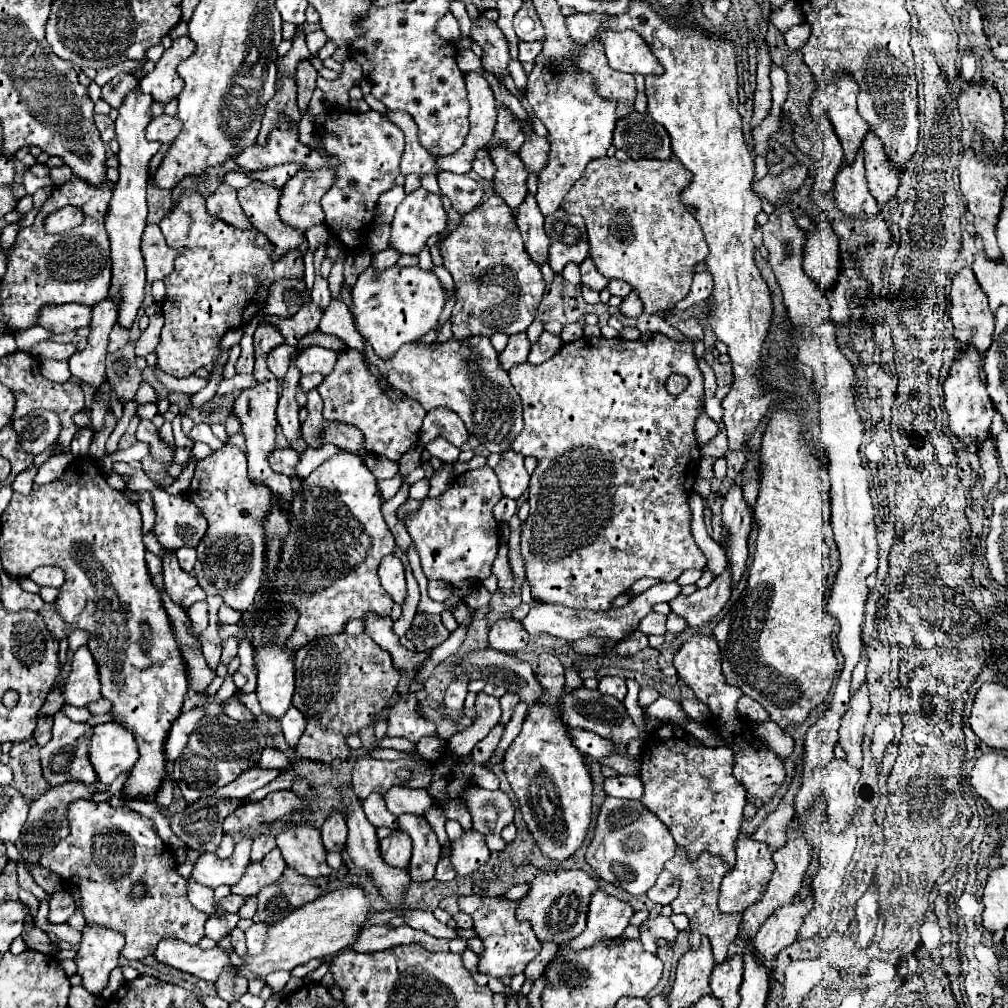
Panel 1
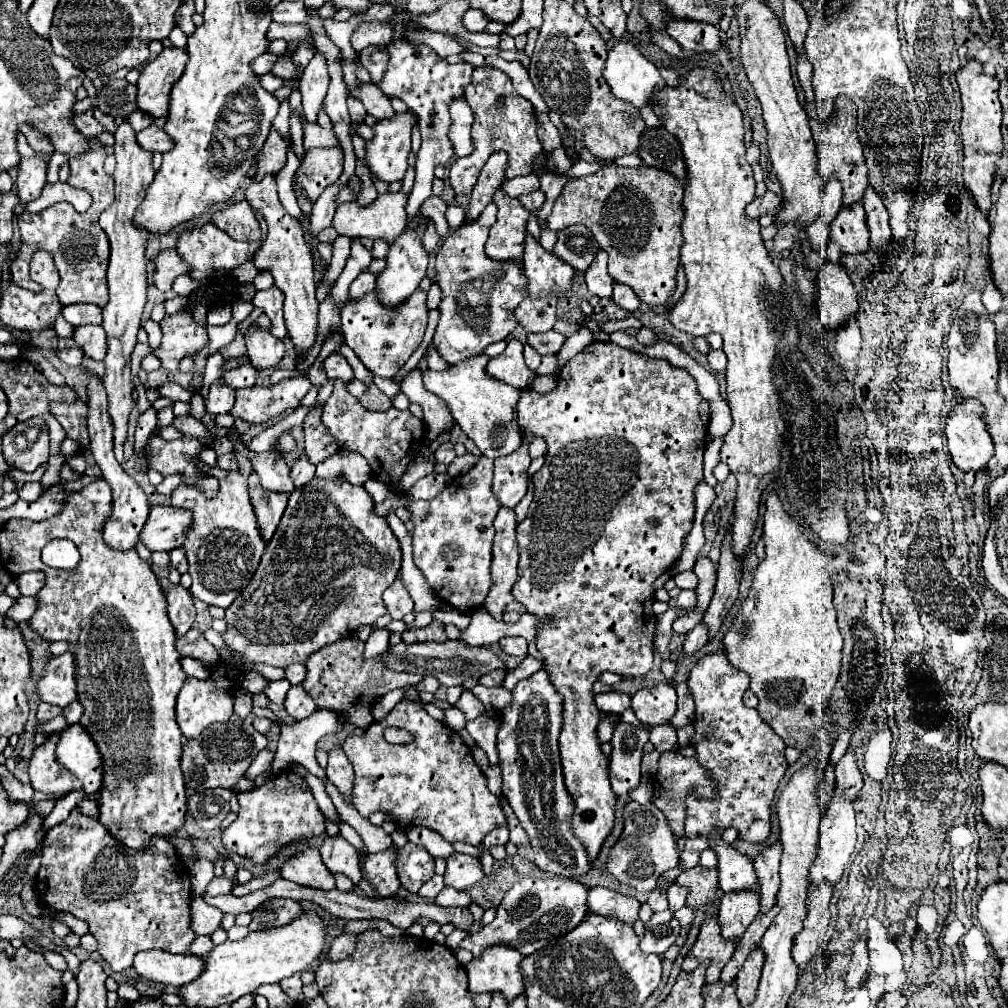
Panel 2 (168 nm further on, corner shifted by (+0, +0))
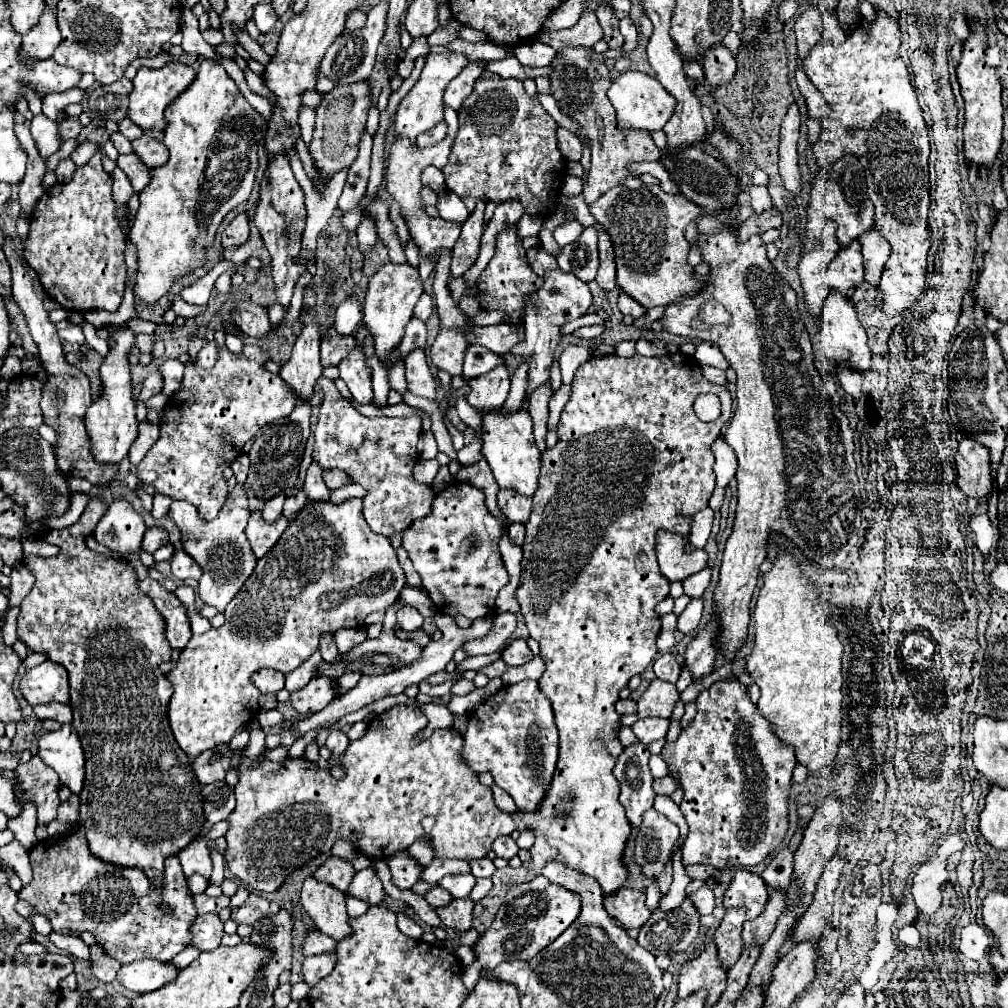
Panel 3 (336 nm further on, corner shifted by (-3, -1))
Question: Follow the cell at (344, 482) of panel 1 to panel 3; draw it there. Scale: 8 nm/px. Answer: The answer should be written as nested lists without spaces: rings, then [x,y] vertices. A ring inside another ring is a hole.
[[[349,499],[341,505],[329,501],[307,503],[289,523],[279,543],[257,561],[243,589],[231,599],[225,609],[225,625],[209,629],[203,635],[193,635],[175,667],[167,673],[173,685],[167,715],[179,747],[189,757],[199,757],[207,749],[229,743],[239,727],[257,717],[261,693],[249,681],[253,671],[261,667],[271,667],[281,673],[297,669],[317,649],[323,633],[341,627],[363,627],[363,619],[373,611],[387,611],[403,587],[405,573],[397,561],[395,549],[387,537],[371,533],[361,511],[361,499]]]

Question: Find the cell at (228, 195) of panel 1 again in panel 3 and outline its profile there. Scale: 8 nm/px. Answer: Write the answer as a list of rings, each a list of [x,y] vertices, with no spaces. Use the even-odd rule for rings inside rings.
[[[239,213],[223,231],[221,243],[225,249],[233,249],[243,245],[249,239],[249,221],[245,217],[245,213]]]

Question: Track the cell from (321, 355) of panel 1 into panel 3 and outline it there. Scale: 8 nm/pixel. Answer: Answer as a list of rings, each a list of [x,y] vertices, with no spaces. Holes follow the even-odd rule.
[[[355,347],[339,365],[341,379],[347,383],[353,401],[361,405],[369,405],[373,401],[373,389],[371,389],[371,369],[367,369],[363,351]]]

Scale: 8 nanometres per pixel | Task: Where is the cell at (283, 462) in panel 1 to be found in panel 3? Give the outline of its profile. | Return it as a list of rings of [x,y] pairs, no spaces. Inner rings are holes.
[[[279,495],[279,497],[273,497],[265,503],[265,509],[263,509],[263,517],[265,521],[277,521],[277,517],[281,515],[281,509],[283,509],[283,503],[285,503],[285,497]]]

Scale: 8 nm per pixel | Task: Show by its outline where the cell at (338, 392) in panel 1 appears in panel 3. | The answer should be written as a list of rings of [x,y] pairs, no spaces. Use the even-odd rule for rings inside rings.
[[[331,379],[317,381],[323,387],[323,403],[319,409],[319,423],[315,429],[313,461],[323,469],[341,469],[349,475],[351,483],[365,487],[363,515],[373,533],[391,537],[403,533],[415,519],[431,513],[431,501],[435,491],[429,485],[421,485],[413,479],[413,465],[417,463],[417,441],[421,435],[419,417],[379,417],[369,419],[361,415],[349,399],[345,399]]]

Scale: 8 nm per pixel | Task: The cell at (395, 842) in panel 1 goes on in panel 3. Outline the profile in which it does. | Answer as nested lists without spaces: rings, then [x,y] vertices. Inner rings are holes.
[[[367,867],[367,869],[361,869],[355,873],[355,877],[347,889],[347,895],[361,899],[369,905],[379,905],[385,897],[385,891],[383,891],[383,883],[375,875],[375,871],[371,867]]]

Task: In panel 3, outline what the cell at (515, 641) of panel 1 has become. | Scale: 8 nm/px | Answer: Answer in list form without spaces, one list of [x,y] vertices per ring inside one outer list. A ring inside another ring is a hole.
[[[513,639],[505,649],[501,659],[509,665],[509,667],[517,667],[517,665],[525,665],[527,661],[533,659],[531,649],[527,647],[527,643],[523,639]]]

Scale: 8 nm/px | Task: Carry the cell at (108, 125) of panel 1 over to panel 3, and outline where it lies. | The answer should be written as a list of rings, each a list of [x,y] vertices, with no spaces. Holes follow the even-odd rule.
[[[65,117],[65,119],[59,121],[59,135],[61,135],[63,141],[73,139],[73,137],[77,137],[79,133],[81,133],[81,123],[79,123],[79,119],[75,119],[75,117]]]

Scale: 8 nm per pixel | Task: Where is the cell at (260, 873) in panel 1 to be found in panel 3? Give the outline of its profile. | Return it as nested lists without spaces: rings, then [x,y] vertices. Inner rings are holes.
[[[251,893],[249,899],[247,899],[241,907],[233,909],[231,919],[233,919],[235,923],[253,925],[253,923],[257,923],[259,919],[263,919],[263,917],[267,917],[267,915],[275,915],[277,911],[279,911],[279,905],[277,905],[277,903],[267,901],[263,895]]]

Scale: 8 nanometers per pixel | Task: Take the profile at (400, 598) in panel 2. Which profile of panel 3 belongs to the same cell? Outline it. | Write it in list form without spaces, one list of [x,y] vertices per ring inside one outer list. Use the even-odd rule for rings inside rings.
[[[403,607],[397,611],[397,625],[405,631],[415,631],[423,627],[423,615],[415,607]]]

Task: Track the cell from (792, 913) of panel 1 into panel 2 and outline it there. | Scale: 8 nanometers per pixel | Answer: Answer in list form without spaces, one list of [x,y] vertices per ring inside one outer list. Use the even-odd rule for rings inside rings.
[[[760,946],[752,950],[748,960],[744,962],[742,970],[736,976],[736,996],[742,1006],[754,1002],[756,988],[760,982],[760,968],[764,968],[764,952],[760,952]]]

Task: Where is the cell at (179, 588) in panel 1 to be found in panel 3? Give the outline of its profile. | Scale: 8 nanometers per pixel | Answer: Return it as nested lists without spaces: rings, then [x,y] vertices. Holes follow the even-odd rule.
[[[147,577],[143,581],[139,581],[139,591],[149,595],[151,601],[155,603],[157,611],[163,615],[165,619],[165,635],[167,641],[173,649],[185,649],[185,645],[191,639],[191,627],[189,627],[189,617],[183,609],[183,605],[179,603],[179,599],[175,597],[175,593],[165,591],[155,579]]]

